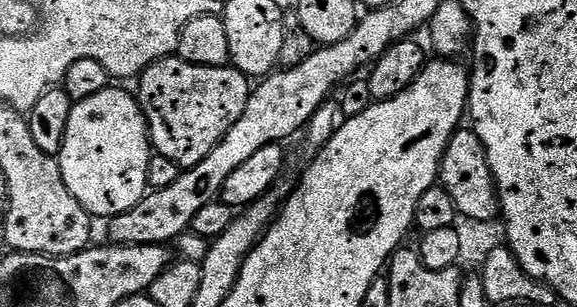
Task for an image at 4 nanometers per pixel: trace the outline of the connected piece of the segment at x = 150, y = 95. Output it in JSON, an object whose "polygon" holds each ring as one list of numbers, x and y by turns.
{"polygon":[[176,54,165,56,148,66,137,77,136,99,146,116,153,151,164,158,172,158,178,167,194,168,232,130,234,123,244,114,252,91,251,77,239,68,209,68,184,62]]}

